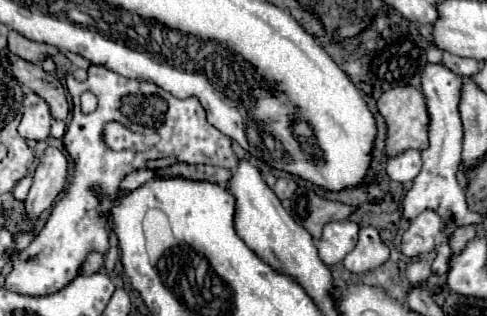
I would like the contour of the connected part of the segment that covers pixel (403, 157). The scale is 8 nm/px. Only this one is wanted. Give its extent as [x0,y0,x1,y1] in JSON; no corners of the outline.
[386,148,422,184]

